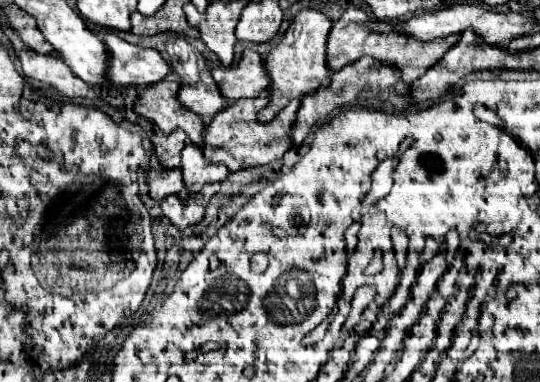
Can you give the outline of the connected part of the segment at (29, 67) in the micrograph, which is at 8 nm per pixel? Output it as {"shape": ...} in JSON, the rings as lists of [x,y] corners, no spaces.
{"shape":[[[31,49],[19,51],[19,59],[23,65],[23,73],[41,83],[53,85],[65,97],[85,97],[89,85],[71,73],[67,65],[63,65],[61,57],[39,55]]]}

